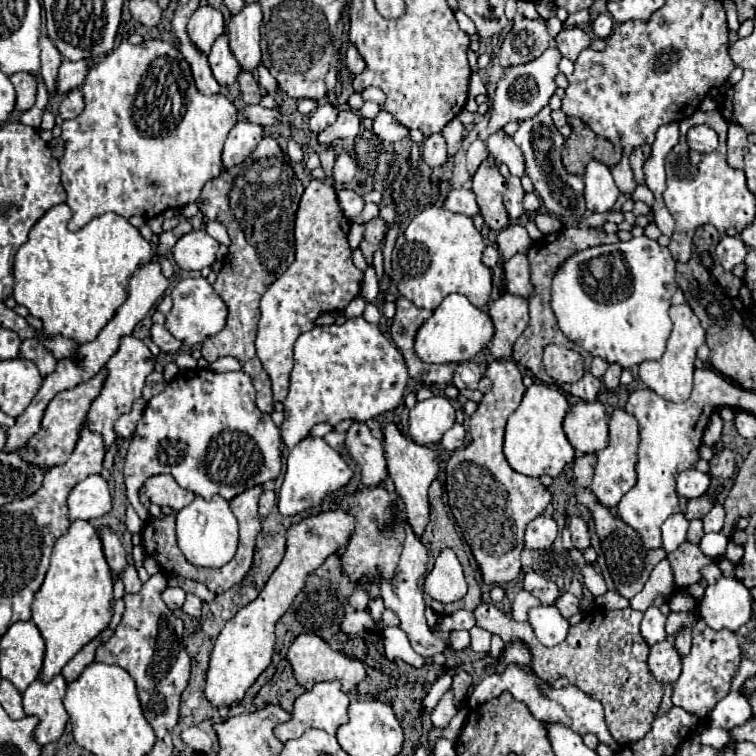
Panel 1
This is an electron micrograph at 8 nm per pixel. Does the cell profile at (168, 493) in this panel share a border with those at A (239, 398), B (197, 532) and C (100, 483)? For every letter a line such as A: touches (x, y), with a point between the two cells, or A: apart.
A: touches (173, 478)
B: touches (185, 505)
C: apart

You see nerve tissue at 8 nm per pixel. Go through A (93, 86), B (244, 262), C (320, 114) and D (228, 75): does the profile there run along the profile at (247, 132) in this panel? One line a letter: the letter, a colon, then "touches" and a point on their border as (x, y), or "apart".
A: touches (224, 144)
B: touches (246, 156)
C: apart
D: apart

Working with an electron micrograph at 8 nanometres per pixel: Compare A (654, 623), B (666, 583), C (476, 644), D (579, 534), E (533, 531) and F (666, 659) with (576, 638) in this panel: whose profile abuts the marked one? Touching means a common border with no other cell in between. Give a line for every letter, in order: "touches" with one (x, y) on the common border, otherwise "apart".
A: touches (641, 631)
B: touches (636, 608)
C: touches (484, 629)
D: apart
E: apart
F: touches (650, 670)

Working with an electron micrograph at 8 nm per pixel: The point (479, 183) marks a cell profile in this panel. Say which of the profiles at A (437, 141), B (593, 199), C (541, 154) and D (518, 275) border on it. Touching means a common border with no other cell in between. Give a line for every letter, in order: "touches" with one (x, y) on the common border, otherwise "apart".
A: apart
B: apart
C: apart
D: apart

